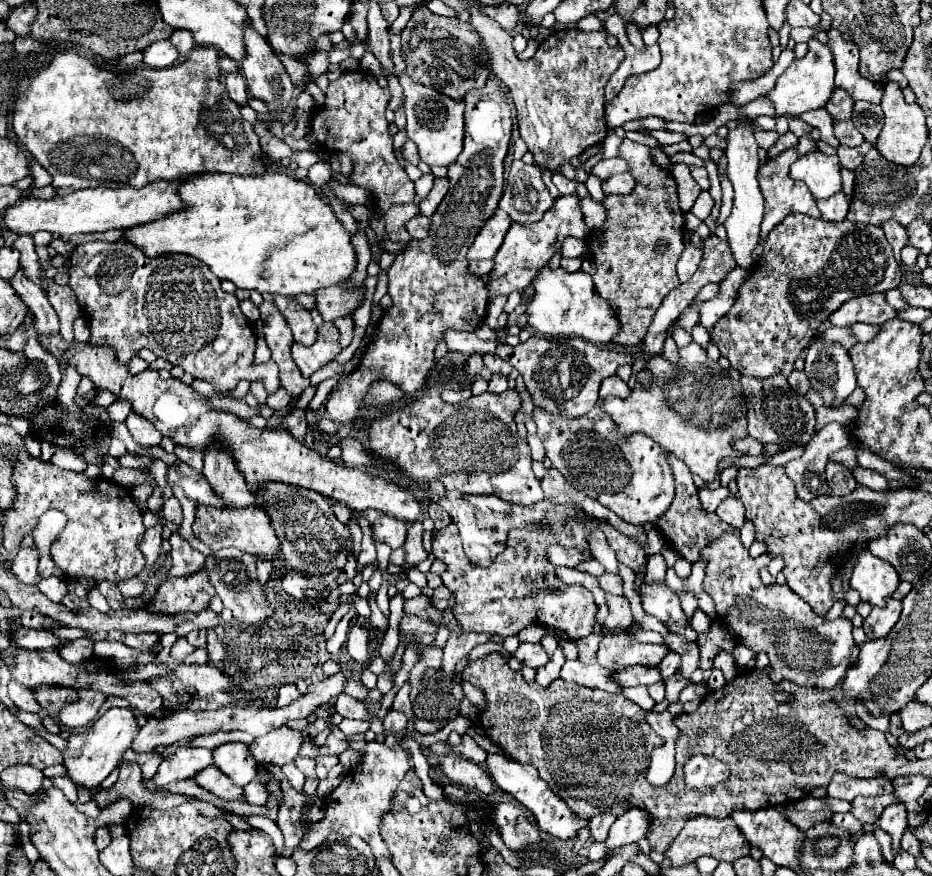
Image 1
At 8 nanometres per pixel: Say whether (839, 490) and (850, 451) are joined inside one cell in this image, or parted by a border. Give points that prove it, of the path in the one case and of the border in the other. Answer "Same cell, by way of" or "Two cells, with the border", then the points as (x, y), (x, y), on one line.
Two cells, with the border (829, 461), (838, 464), (843, 464), (844, 466), (846, 466), (846, 468), (849, 468), (852, 471)

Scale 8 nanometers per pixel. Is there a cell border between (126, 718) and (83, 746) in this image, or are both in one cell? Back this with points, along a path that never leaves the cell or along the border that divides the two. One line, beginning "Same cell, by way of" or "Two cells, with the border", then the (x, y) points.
Same cell, by way of (106, 733)

